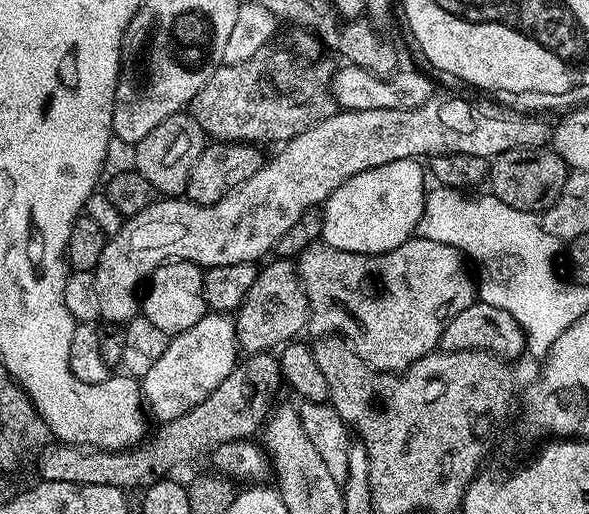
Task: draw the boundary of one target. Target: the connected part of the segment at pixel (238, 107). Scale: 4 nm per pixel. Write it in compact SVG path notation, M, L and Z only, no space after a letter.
M268 46L262 52L253 54L253 58L236 64L220 64L219 68L201 86L189 105L190 115L203 127L208 137L219 142L259 142L255 140L292 140L297 134L319 124L332 111L333 97L329 91L333 68L325 61L297 58L294 51Z

